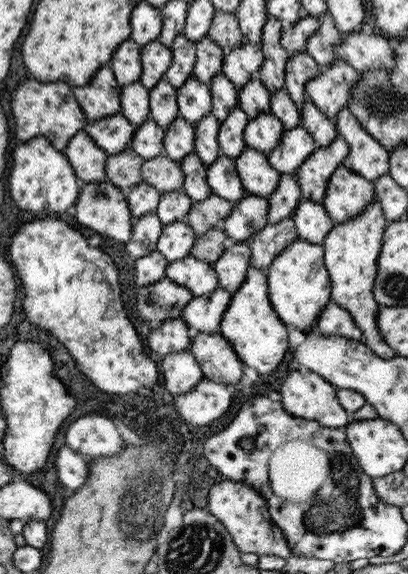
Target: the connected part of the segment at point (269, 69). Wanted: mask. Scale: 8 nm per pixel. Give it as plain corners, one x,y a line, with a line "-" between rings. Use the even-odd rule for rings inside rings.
268,16
261,29
259,47
263,54
263,65
259,67
257,78
270,92
284,89
283,75
289,52
279,43
282,27
279,19

